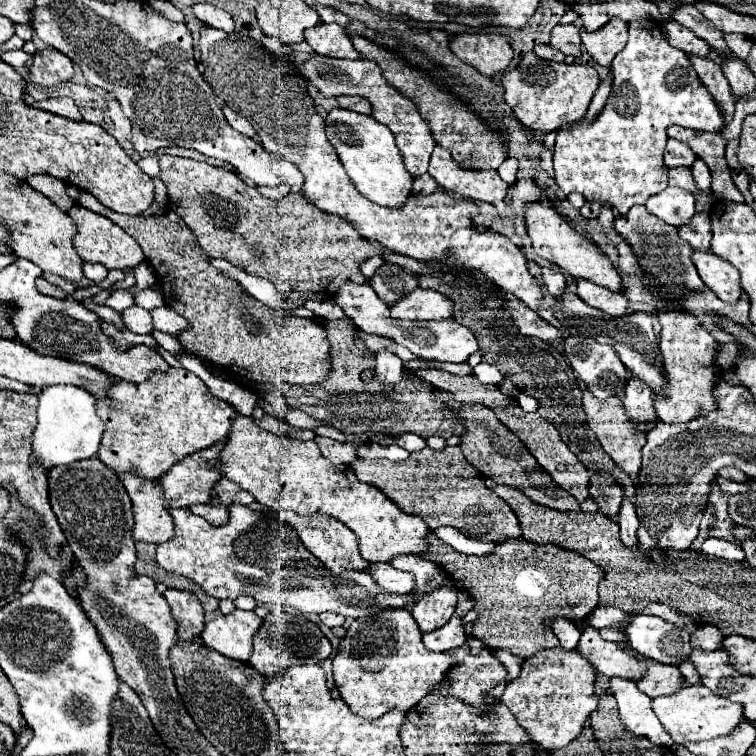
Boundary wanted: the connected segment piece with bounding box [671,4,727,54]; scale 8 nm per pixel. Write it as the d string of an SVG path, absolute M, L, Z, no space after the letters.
M679 6L675 14L671 14L675 22L689 28L695 36L703 38L710 47L715 48L719 54L727 54L727 44L723 40L723 32L718 30L699 10L689 6Z

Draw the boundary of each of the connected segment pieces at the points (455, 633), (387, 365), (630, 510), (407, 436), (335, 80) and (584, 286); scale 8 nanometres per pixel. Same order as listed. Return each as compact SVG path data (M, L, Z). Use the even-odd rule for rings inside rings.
M453 616L445 626L441 626L439 630L427 632L423 634L423 644L429 652L445 652L449 648L461 646L465 642L465 632L461 626L461 618Z
M381 350L379 354L377 354L377 364L375 364L375 374L377 374L377 378L379 378L379 382L383 382L383 384L397 384L401 378L403 378L403 362L395 356L395 354L391 354L391 352L387 352L387 350Z
M629 496L623 498L623 506L619 510L619 526L621 526L621 540L625 546L635 546L637 544L637 514L635 514L635 506L631 502Z
M405 432L403 436L397 436L395 438L395 444L405 448L410 453L417 452L417 450L423 450L425 448L425 440L419 438L417 434L411 434L411 432Z
M313 54L309 60L305 60L299 66L299 72L325 98L337 98L341 94L357 94L357 96L367 98L371 102L371 106L373 106L373 118L383 122L385 126L389 126L389 130L393 130L395 142L397 142L397 148L399 148L399 152L403 156L403 164L405 164L407 172L413 178L427 172L429 158L431 158L431 152L435 148L435 140L429 134L427 122L421 118L421 114L417 112L417 106L409 98L397 94L397 90L391 88L385 82L385 78L383 78L379 66L375 66L375 62L369 62L365 58L359 58L359 60L335 60L335 58Z
M577 280L577 294L583 302L587 302L593 308L603 310L605 314L611 314L611 316L627 314L629 300L625 298L623 292L611 292L589 280Z

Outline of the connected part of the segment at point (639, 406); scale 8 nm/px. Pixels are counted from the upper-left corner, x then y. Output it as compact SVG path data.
M635 376L629 378L629 382L625 386L623 404L625 404L625 410L631 416L631 420L639 426L637 430L647 432L655 426L657 414L653 408L653 390L649 386L645 386L645 382L641 382Z

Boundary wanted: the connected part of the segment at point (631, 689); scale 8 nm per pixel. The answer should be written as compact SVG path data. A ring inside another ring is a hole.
M611 678L611 690L619 706L621 722L635 736L647 736L653 744L673 746L671 736L663 730L659 718L651 710L651 698L643 694L633 680L627 678Z

